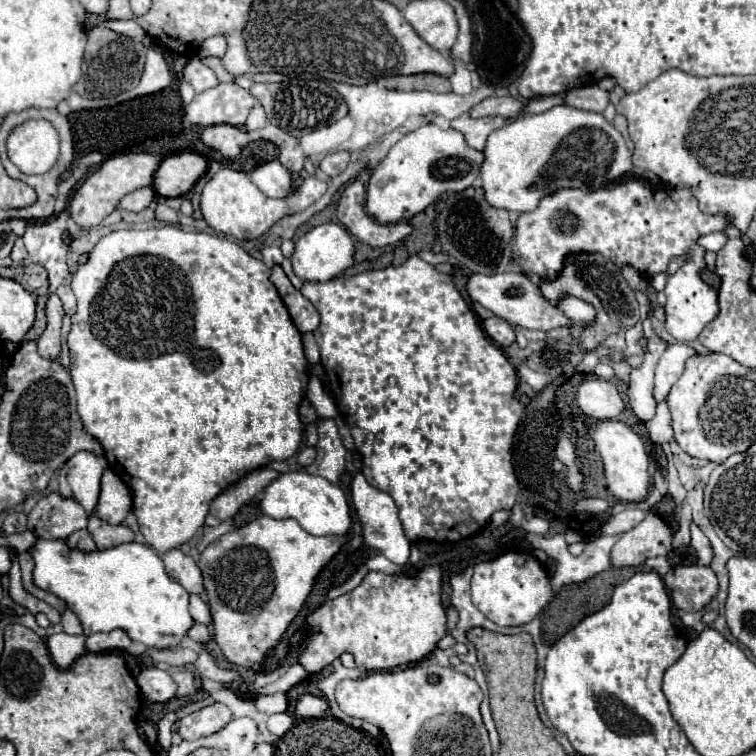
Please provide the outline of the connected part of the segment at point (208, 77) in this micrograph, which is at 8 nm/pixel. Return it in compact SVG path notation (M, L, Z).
M197 54L193 56L187 66L185 66L185 74L183 74L185 80L189 80L195 88L195 92L203 92L203 90L209 90L211 86L217 86L219 80L215 76L215 72L203 64L203 58Z

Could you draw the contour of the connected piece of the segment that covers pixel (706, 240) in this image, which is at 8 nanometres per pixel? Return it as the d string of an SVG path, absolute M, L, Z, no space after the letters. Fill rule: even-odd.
M713 232L713 234L697 238L697 244L703 246L705 250L711 250L711 252L719 252L725 246L725 242L727 242L727 236L723 232Z

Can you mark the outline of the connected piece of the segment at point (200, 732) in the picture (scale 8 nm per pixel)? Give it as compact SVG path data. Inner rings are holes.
M215 702L205 706L185 718L179 720L179 736L183 740L197 740L203 736L211 736L225 728L231 722L231 712L227 706Z

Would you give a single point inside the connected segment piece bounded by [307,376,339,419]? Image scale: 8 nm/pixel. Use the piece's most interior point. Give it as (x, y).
(324, 403)

